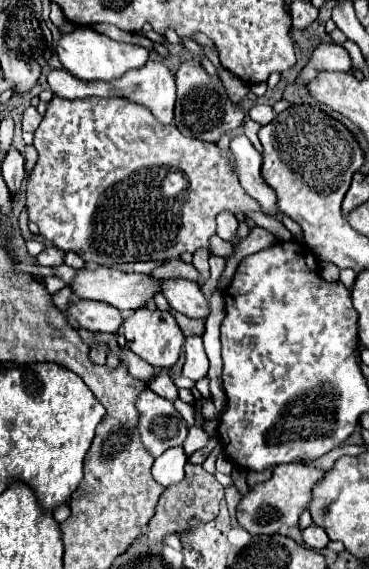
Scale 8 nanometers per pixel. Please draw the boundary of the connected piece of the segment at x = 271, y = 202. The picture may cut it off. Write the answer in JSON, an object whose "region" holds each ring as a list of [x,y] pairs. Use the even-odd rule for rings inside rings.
{"region":[[[246,135],[232,137],[230,149],[232,149],[234,159],[236,159],[236,167],[238,167],[238,175],[240,175],[240,185],[246,189],[246,193],[262,205],[262,211],[266,215],[280,215],[282,225],[292,235],[300,233],[300,225],[294,223],[290,217],[286,217],[286,215],[282,215],[278,211],[276,193],[274,193],[274,189],[270,189],[270,185],[266,185],[266,181],[264,181],[264,177],[260,173],[262,155],[252,147],[248,137]]]}

